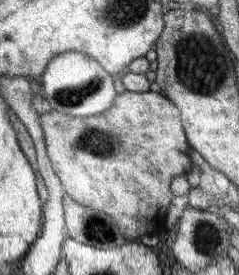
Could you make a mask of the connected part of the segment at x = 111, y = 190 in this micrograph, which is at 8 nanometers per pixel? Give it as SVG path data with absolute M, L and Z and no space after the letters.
M150 90L139 93L124 91L118 95L116 94L112 105L101 114L90 117L70 117L69 115L64 115L51 109L49 112L40 115L38 121L44 136L46 155L49 159L51 169L60 180L64 194L69 196L73 202L111 216L126 242L131 242L135 236L138 238L141 236L149 236L150 234L157 234L163 230L165 213L173 197L170 191L171 179L173 176L189 174L193 167L191 162L189 162L189 145L187 144L186 136L181 126L179 109L169 99Z

